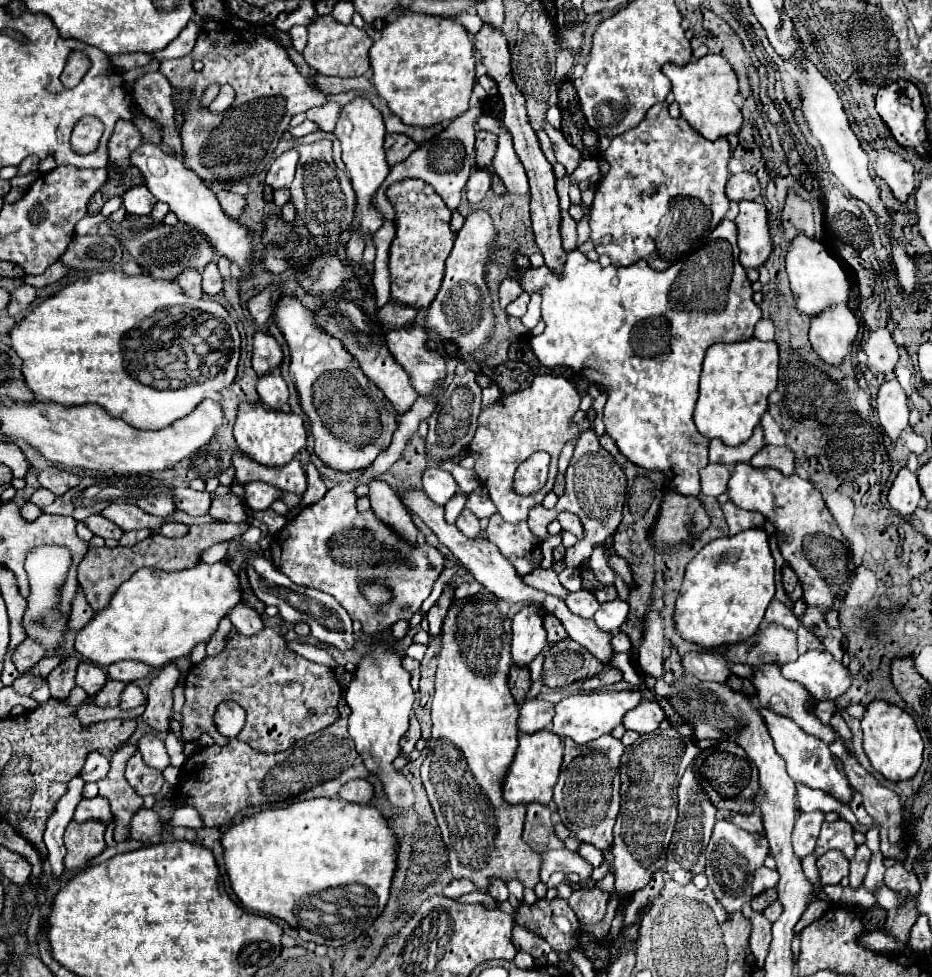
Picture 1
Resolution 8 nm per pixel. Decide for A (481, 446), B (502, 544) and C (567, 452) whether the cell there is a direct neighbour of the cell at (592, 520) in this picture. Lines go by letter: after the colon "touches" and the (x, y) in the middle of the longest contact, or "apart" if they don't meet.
A: touches (530, 508)
B: touches (532, 532)
C: touches (572, 457)

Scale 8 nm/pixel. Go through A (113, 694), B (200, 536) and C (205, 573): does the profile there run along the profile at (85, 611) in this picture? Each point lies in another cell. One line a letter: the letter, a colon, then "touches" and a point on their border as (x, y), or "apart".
A: apart
B: touches (86, 600)
C: touches (86, 623)

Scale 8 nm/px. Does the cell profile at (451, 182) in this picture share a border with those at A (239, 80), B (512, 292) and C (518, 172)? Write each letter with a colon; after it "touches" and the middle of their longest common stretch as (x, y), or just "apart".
A: touches (435, 135)
B: apart
C: apart

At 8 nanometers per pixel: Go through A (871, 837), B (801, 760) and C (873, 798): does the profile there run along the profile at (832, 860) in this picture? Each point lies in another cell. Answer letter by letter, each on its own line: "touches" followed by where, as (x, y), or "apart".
A: apart
B: apart
C: apart

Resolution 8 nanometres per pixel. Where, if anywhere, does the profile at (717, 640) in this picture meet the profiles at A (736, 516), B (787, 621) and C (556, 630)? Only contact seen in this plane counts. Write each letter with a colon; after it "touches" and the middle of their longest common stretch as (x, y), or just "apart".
A: touches (746, 529)
B: touches (766, 609)
C: apart

